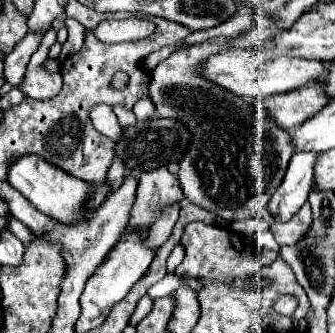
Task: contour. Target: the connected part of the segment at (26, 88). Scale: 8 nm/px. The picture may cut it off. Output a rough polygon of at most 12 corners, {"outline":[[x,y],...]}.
{"outline":[[48,30],[18,86],[24,98],[46,100],[62,88],[58,72],[44,70],[56,30]]}

